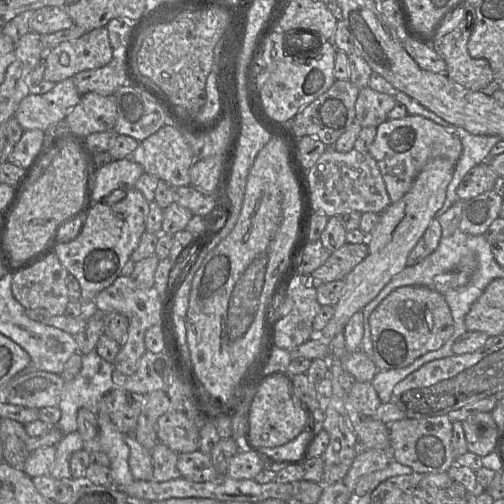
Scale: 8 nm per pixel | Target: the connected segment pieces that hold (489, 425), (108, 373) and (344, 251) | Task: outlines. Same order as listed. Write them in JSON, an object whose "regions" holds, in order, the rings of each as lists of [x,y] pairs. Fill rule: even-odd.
{"regions":[[[[477,412],[462,421],[468,452],[481,458],[494,451],[498,427],[491,412]]],[[[95,350],[82,356],[81,370],[72,380],[66,381],[58,405],[61,417],[56,426],[63,435],[77,431],[77,414],[81,408],[86,408],[97,415],[100,401],[115,387],[112,381],[113,371],[113,364],[102,359]]],[[[366,242],[358,244],[345,243],[342,247],[330,253],[326,262],[311,275],[311,284],[318,287],[322,284],[344,278],[367,256]]]]}

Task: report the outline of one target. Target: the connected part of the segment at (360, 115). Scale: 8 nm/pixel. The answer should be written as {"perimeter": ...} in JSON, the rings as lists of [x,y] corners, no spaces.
{"perimeter":[[[369,86],[360,89],[355,103],[355,120],[362,128],[382,124],[397,104],[388,94],[377,92]]]}

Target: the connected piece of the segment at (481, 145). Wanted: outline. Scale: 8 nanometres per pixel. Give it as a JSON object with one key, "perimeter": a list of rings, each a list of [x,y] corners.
{"perimeter":[[[458,135],[462,142],[462,153],[455,164],[453,177],[448,185],[443,206],[437,211],[438,219],[446,210],[457,202],[457,188],[466,173],[473,167],[488,160],[491,149],[502,139],[498,136],[487,135]]]}

